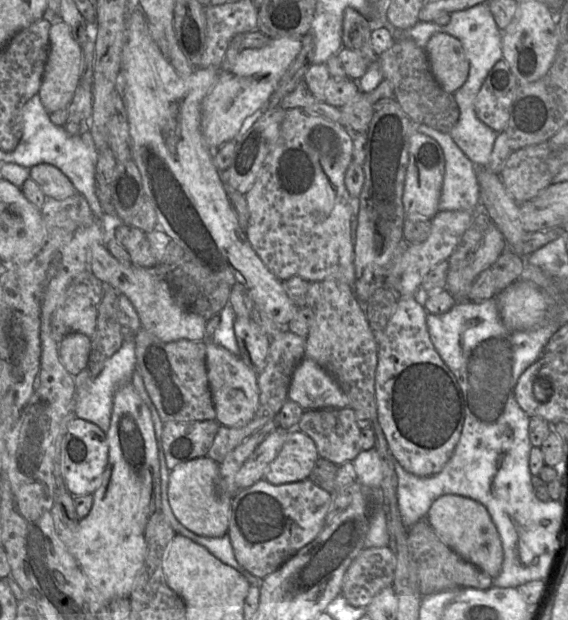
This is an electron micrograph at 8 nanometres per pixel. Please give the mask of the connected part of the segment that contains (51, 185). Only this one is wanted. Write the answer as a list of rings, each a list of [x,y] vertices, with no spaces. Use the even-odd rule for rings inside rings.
[[[40,163],[29,170],[29,178],[39,185],[46,197],[62,200],[78,194],[69,178],[53,165]]]

